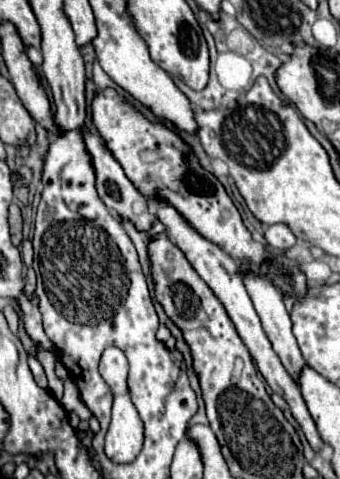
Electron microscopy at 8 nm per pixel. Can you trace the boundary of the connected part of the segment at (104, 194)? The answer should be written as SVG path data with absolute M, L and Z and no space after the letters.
M84 128L84 132L86 132L86 148L92 154L92 164L94 164L94 170L96 170L96 190L98 190L100 200L116 214L116 218L120 222L130 220L138 232L150 232L150 228L156 224L156 216L150 212L148 200L134 186L134 182L130 182L130 178L124 174L120 162L110 154L104 140L98 134L90 134L86 128Z

